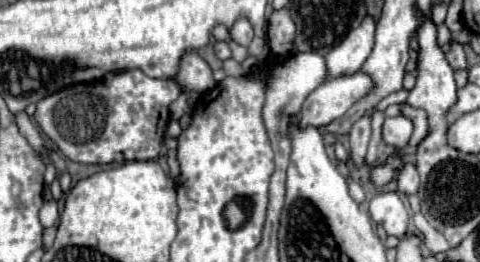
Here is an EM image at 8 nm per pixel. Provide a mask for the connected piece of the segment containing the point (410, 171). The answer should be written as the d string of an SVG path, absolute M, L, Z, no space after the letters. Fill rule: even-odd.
M404 164L404 168L398 174L398 190L402 194L410 196L410 194L416 194L418 184L420 184L420 176L418 176L416 166L414 164Z

